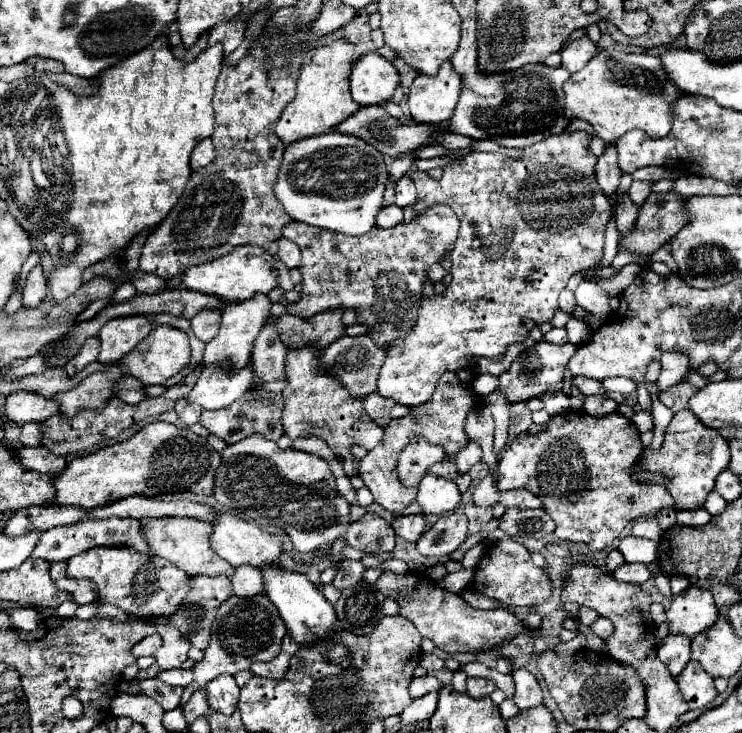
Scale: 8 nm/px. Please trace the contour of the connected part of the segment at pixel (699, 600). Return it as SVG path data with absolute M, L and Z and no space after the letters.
M689 587L687 591L673 597L671 607L667 609L667 623L671 633L683 633L687 637L695 637L709 629L719 611L713 603L711 591Z

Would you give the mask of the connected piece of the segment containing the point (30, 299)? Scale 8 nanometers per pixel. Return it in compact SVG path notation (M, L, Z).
M37 265L35 269L31 269L25 287L23 287L23 305L25 307L37 307L39 301L43 301L47 297L47 281L43 277L43 269L41 265Z

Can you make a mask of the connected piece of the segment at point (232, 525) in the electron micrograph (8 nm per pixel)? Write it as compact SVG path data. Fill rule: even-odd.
M217 513L217 519L211 521L211 527L213 527L211 537L209 537L211 547L215 549L215 553L219 557L229 561L233 567L243 565L243 563L249 563L253 567L279 563L279 553L281 553L281 545L283 545L281 537L259 529L255 523L247 523L231 513Z

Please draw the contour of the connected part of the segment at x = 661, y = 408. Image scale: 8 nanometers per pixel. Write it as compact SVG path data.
M657 398L652 402L653 440L649 448L659 451L663 444L665 430L672 419L672 411L663 405Z

